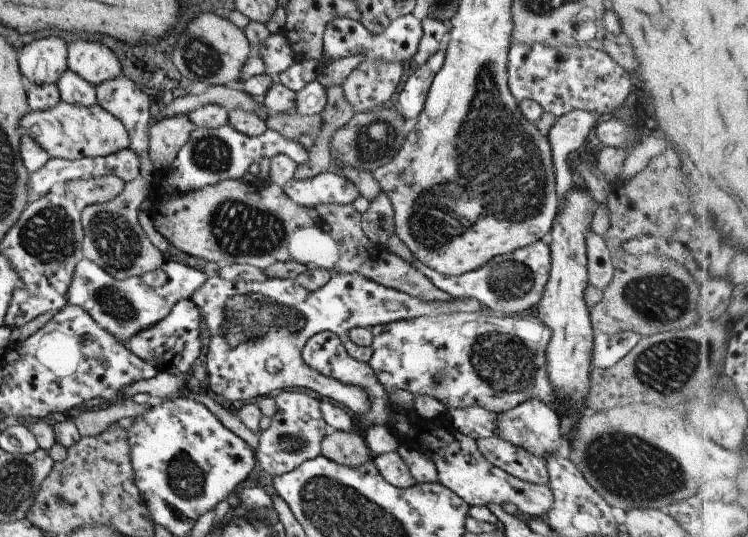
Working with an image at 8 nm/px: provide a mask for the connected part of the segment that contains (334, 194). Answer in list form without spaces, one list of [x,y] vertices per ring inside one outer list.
[[[329,170],[308,180],[290,180],[283,192],[296,204],[314,207],[318,204],[352,205],[361,196],[358,188],[339,172]]]

